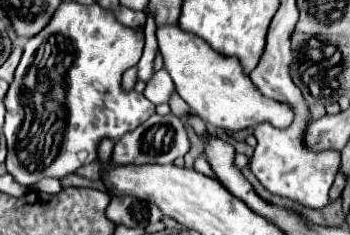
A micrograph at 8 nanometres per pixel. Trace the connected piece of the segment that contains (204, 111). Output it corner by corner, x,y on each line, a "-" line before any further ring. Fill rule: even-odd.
179,26
157,28
157,42
165,70
173,78
177,94
207,124
225,130
243,130
253,128
263,120
271,122
277,128
285,128
289,126
289,122
293,122
293,112
289,110
289,106
257,94
249,76
243,74
237,58
217,54
203,38
183,32

